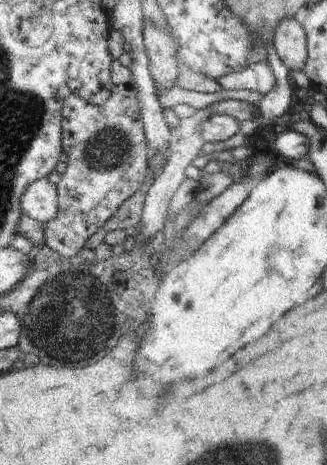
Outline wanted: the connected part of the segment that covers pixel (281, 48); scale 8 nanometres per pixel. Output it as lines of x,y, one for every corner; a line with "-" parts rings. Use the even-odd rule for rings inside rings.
294,16
278,22
273,36
274,50
288,70
304,70
307,60
307,38

